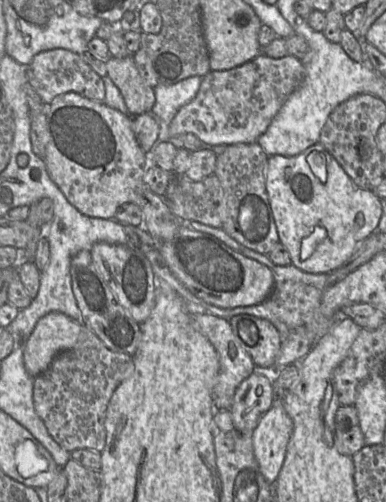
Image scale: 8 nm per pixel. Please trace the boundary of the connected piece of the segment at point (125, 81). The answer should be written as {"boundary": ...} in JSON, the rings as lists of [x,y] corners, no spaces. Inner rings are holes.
{"boundary":[[[133,55],[124,58],[110,57],[105,62],[107,75],[119,89],[129,116],[151,112],[155,104],[154,89],[140,76]]]}

